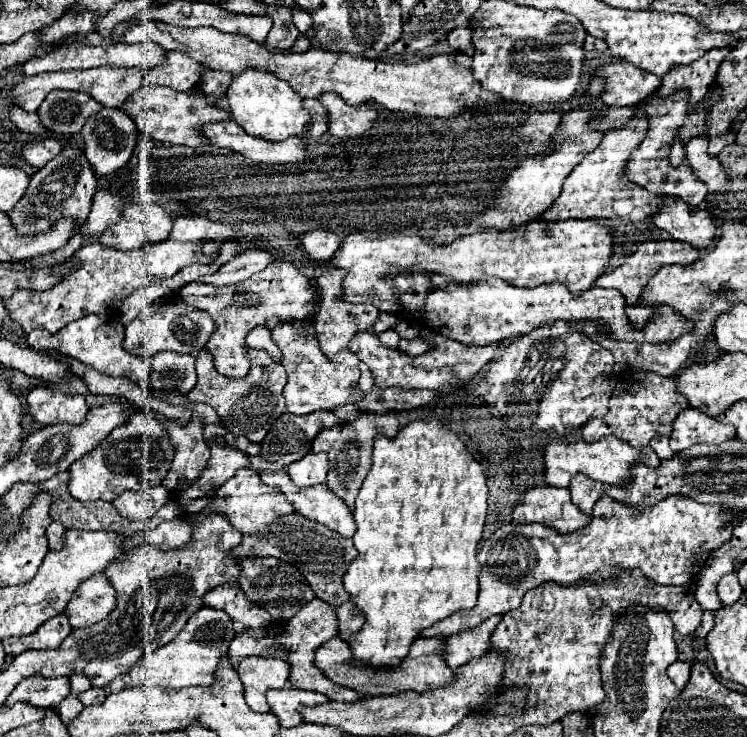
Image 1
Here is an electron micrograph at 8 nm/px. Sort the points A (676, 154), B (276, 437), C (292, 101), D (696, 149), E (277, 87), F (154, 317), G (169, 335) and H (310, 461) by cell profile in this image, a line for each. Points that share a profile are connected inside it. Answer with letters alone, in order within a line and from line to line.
A
B
C E
D
F G
H

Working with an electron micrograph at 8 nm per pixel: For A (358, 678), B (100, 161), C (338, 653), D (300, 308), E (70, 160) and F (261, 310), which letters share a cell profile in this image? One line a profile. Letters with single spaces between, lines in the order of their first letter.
A C
B
D F
E

